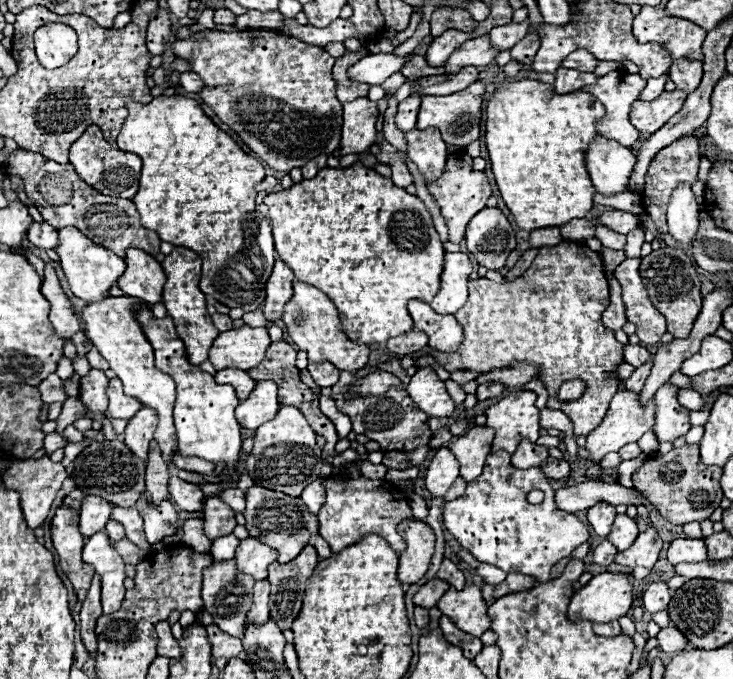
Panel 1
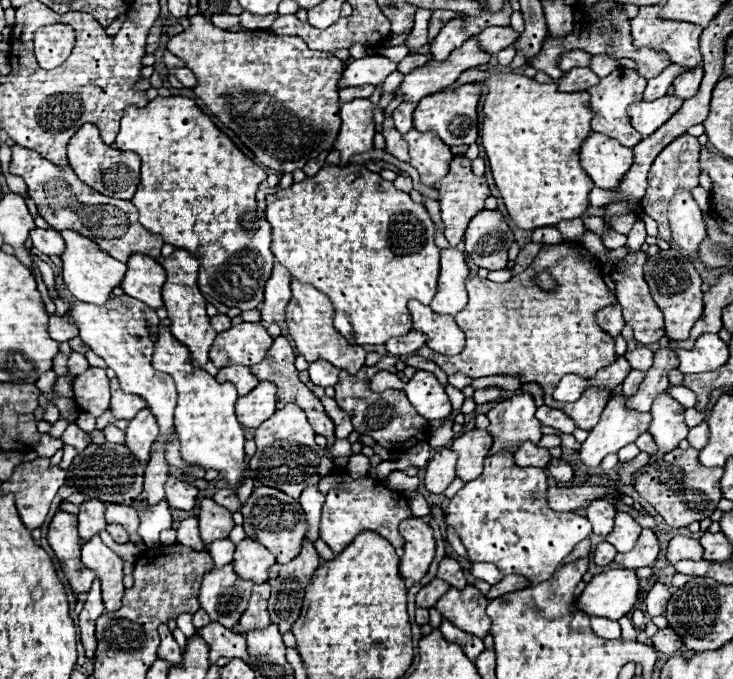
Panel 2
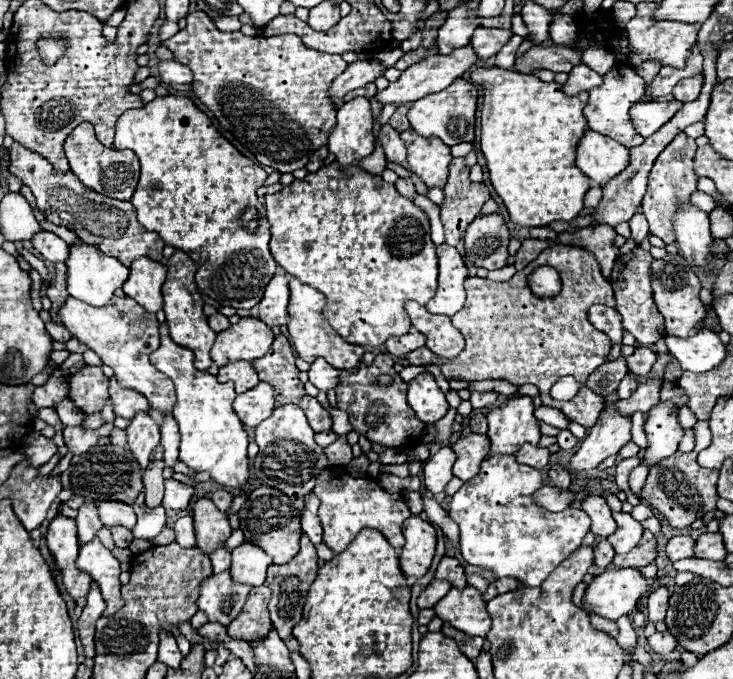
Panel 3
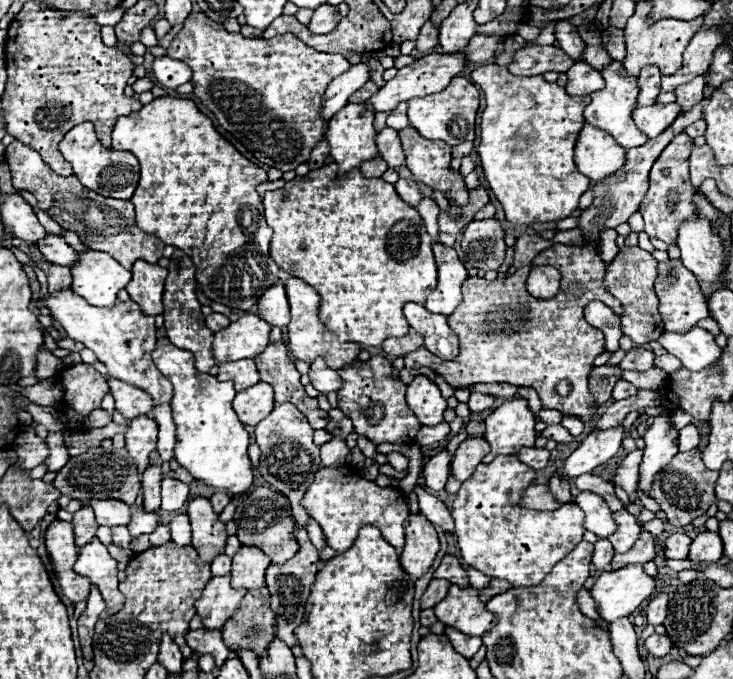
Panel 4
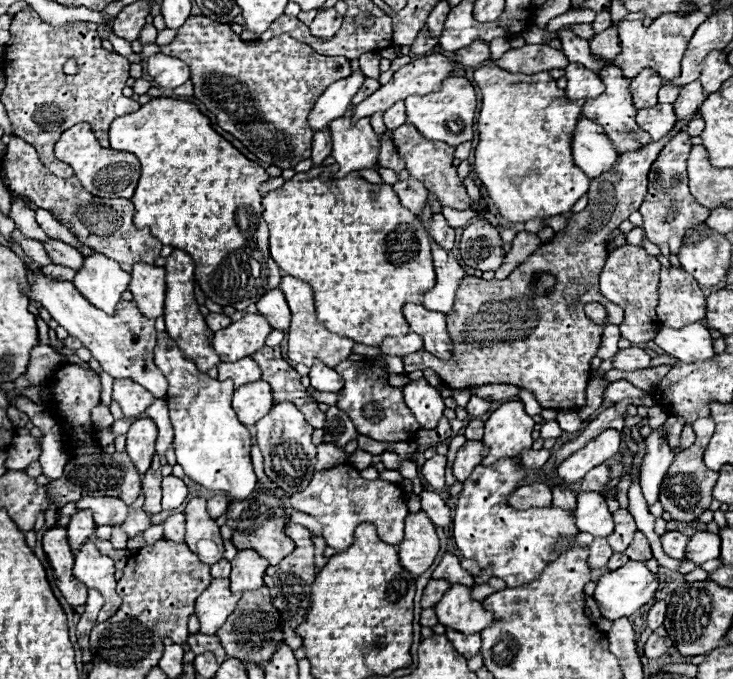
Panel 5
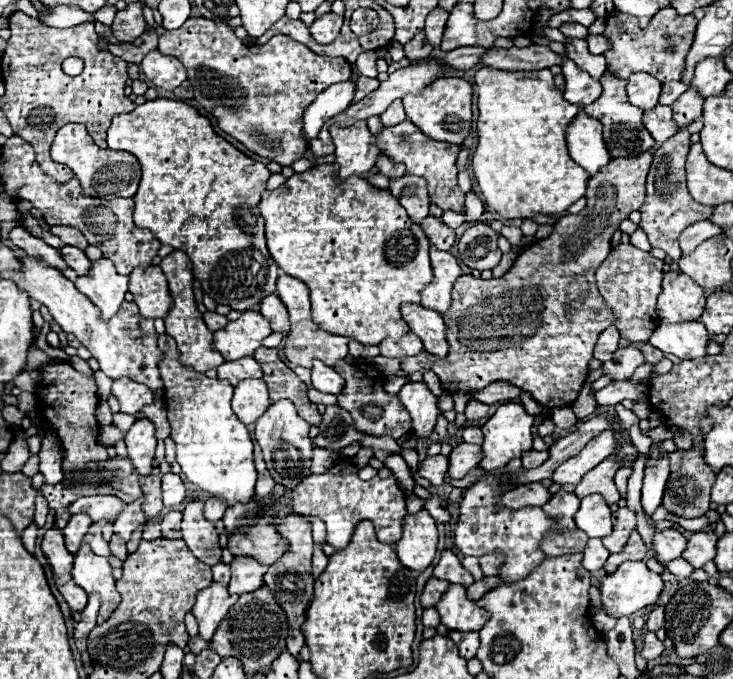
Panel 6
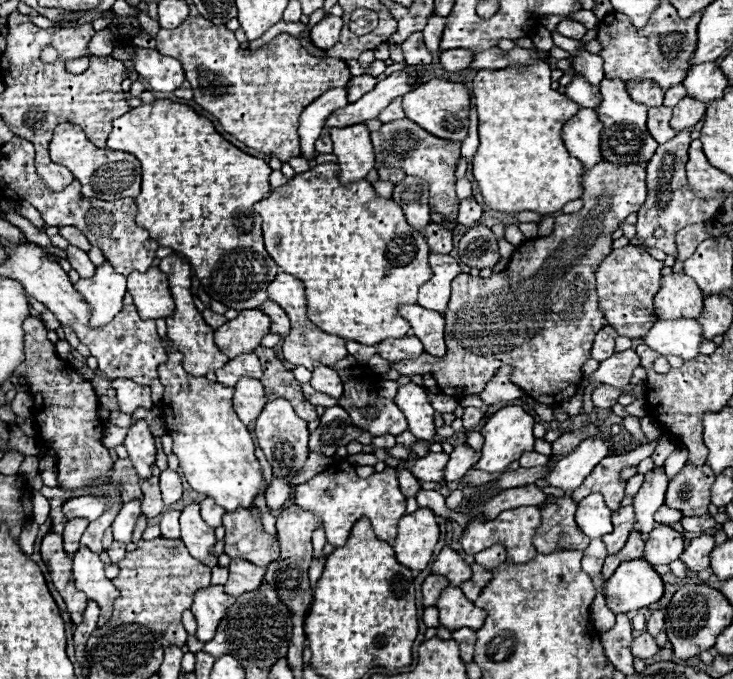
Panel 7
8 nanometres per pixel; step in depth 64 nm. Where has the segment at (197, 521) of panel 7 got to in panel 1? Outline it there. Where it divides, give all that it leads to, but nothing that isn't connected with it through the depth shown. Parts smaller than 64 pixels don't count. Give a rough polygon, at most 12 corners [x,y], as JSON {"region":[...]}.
{"region":[[222,498],[204,502],[204,532],[210,540],[228,536],[236,512]]}

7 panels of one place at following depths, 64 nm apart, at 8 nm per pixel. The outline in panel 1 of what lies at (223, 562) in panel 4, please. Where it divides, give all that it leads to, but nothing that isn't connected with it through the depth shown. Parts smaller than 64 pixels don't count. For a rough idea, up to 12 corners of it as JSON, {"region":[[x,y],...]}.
{"region":[[234,534],[216,538],[210,554],[214,560],[234,558],[240,540]]}

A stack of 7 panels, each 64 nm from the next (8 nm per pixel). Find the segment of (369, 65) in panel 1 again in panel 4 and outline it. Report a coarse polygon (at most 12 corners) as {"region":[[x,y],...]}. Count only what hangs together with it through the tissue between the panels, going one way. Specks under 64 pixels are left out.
{"region":[[366,64],[334,78],[322,98],[330,120],[370,80]]}

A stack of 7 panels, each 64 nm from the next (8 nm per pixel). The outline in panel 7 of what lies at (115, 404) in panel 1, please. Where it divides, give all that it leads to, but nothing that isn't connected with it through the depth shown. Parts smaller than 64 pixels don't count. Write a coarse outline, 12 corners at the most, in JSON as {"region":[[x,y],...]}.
{"region":[[112,380],[120,412],[152,406],[148,386]]}

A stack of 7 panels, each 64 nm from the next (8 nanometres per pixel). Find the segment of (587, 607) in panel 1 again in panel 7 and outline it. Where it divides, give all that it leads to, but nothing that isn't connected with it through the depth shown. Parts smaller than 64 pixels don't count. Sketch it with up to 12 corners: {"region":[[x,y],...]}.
{"region":[[622,562],[604,582],[606,606],[626,614],[658,602],[660,574]]}

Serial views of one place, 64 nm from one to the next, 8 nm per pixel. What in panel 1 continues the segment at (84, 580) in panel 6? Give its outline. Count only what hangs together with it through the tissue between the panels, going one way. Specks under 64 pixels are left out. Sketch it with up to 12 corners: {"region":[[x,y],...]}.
{"region":[[104,532],[86,540],[82,558],[102,578],[104,614],[124,600],[124,560]]}

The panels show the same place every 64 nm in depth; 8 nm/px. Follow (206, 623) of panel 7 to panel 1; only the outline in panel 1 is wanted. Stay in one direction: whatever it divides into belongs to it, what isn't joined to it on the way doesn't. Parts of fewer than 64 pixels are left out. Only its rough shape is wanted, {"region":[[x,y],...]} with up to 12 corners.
{"region":[[236,562],[204,570],[204,612],[242,638],[254,578]]}

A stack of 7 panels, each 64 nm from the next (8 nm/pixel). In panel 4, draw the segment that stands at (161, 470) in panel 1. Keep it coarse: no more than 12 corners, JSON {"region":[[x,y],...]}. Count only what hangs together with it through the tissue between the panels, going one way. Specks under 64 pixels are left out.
{"region":[[158,450],[142,474],[144,508],[160,508],[162,460]]}

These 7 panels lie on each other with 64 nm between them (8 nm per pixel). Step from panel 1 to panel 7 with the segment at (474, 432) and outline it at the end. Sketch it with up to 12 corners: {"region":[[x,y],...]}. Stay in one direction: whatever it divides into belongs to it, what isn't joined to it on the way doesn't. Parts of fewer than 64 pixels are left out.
{"region":[[454,446],[444,482],[458,482],[480,458],[470,446]]}

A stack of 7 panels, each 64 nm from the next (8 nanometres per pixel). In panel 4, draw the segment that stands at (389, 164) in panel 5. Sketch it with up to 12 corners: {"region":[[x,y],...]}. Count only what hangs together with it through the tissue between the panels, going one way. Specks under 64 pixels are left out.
{"region":[[385,128],[377,133],[378,152],[390,168],[404,164],[398,132]]}

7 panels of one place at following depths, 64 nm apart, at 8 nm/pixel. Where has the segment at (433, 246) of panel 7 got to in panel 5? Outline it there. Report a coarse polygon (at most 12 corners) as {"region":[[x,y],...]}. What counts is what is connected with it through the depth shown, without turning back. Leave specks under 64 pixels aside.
{"region":[[442,214],[430,220],[430,234],[442,248],[454,246],[454,228]]}

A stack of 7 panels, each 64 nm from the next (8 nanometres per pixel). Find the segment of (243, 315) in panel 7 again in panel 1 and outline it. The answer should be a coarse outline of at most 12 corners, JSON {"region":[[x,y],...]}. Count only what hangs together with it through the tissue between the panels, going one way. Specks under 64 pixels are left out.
{"region":[[266,328],[218,334],[210,348],[216,370],[258,366],[270,346]]}

